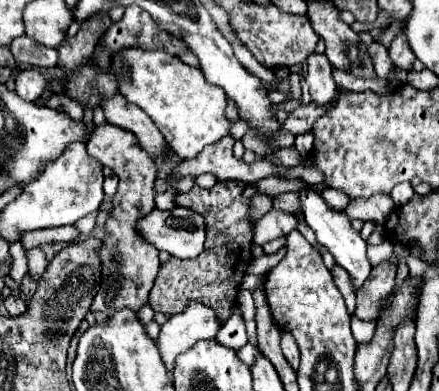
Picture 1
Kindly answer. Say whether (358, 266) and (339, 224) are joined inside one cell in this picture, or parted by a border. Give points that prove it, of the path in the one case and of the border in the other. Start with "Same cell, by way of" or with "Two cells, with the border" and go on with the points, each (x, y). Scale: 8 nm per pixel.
Same cell, by way of (350, 267)

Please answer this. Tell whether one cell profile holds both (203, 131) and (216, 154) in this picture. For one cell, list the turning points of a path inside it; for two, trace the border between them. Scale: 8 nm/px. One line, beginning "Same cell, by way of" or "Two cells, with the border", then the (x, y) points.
Two cells, with the border (182, 159), (195, 158), (205, 147), (218, 143), (218, 140), (229, 135)

